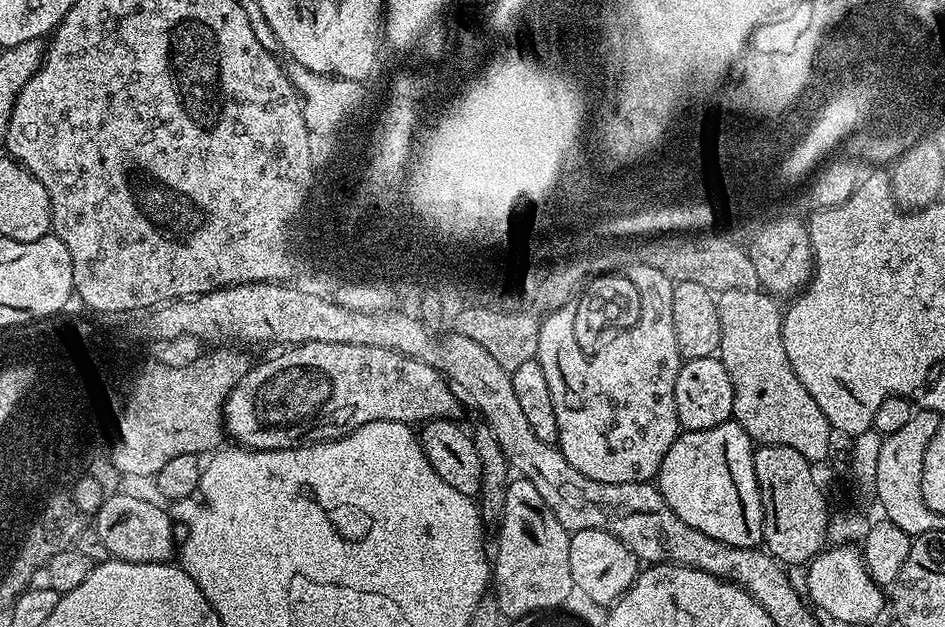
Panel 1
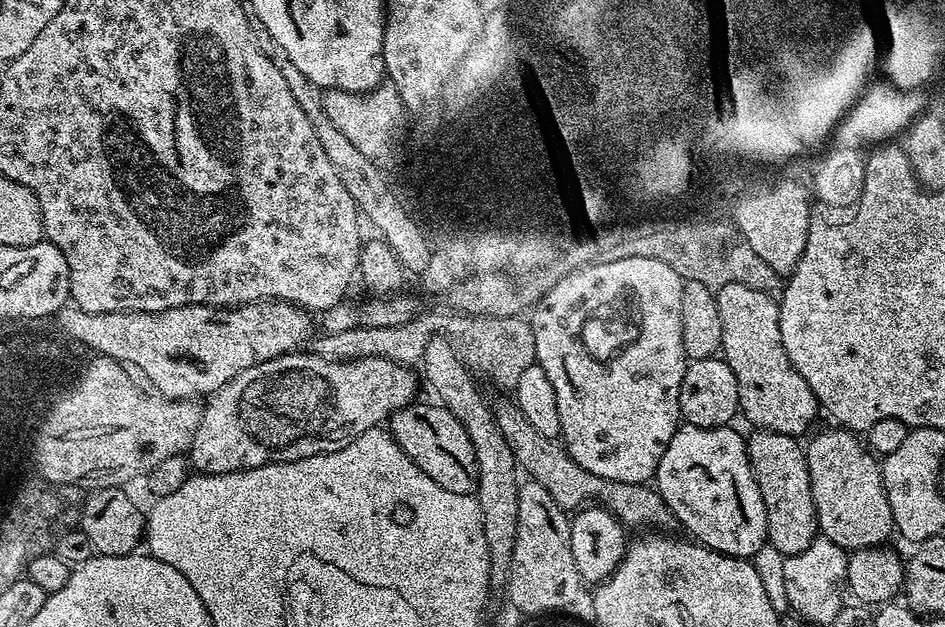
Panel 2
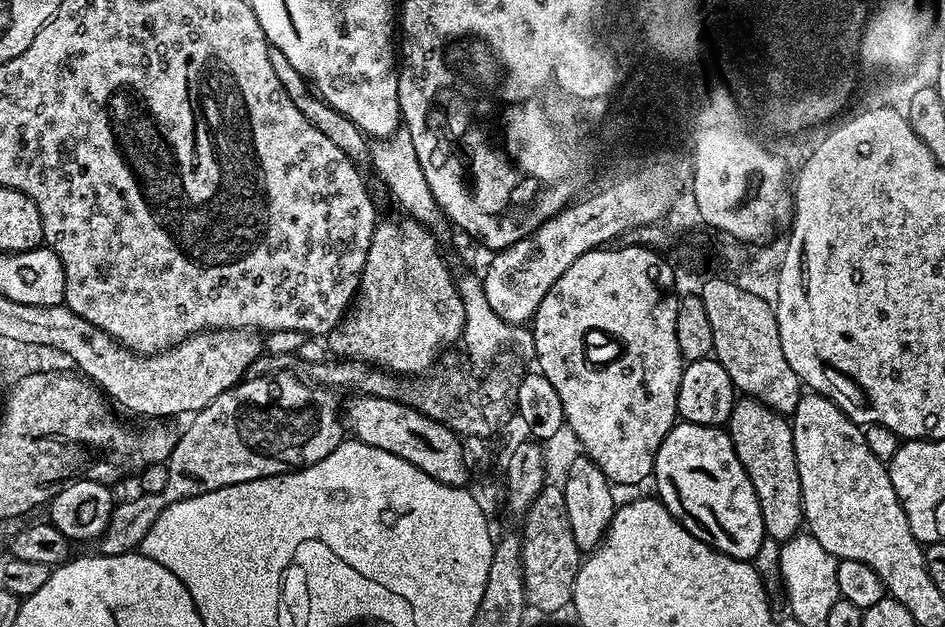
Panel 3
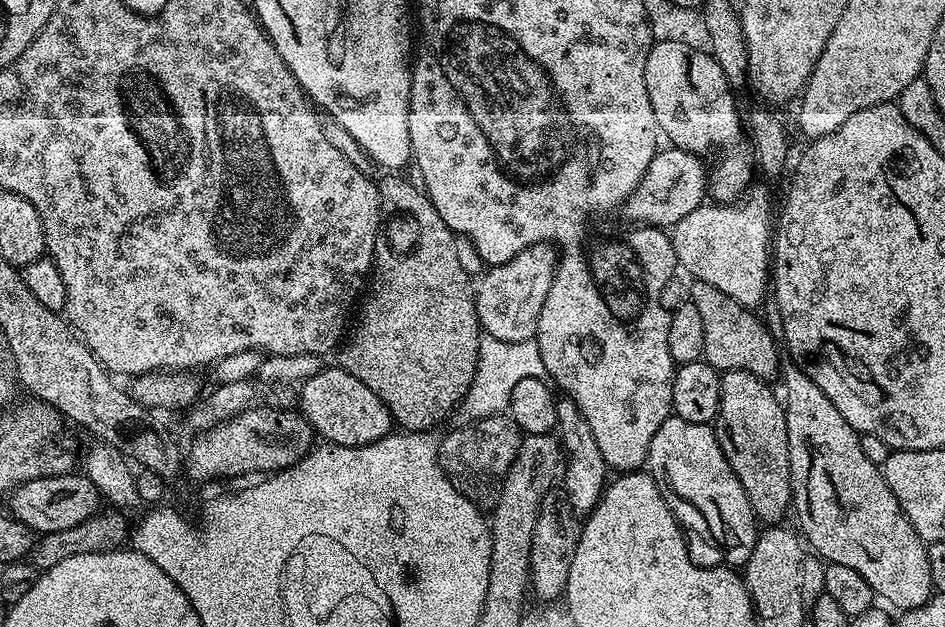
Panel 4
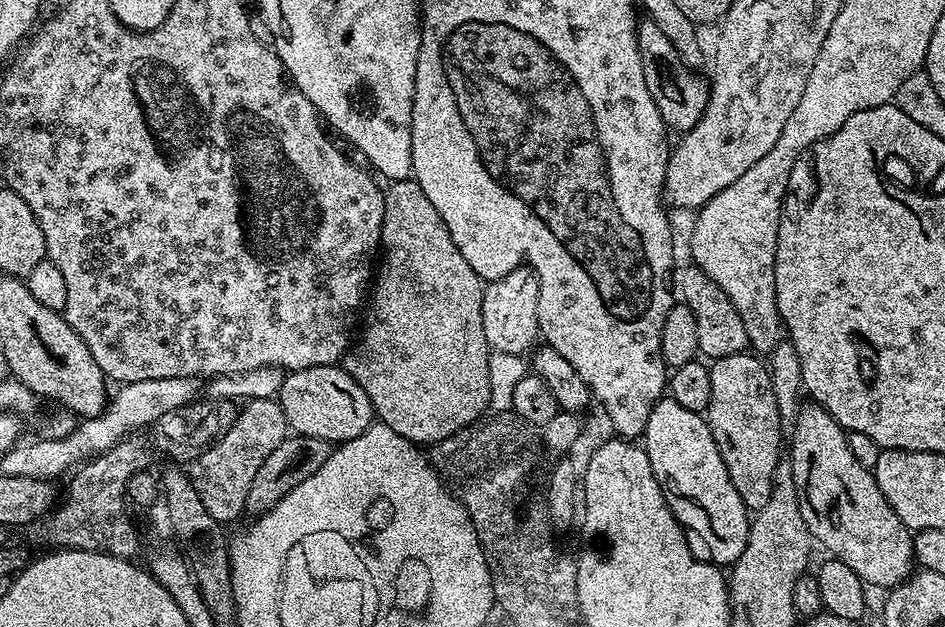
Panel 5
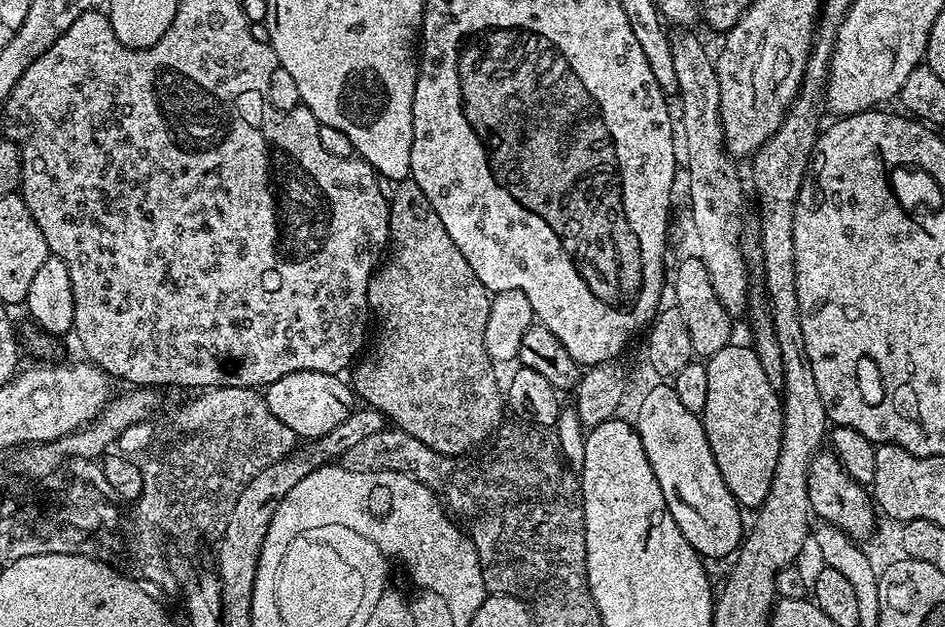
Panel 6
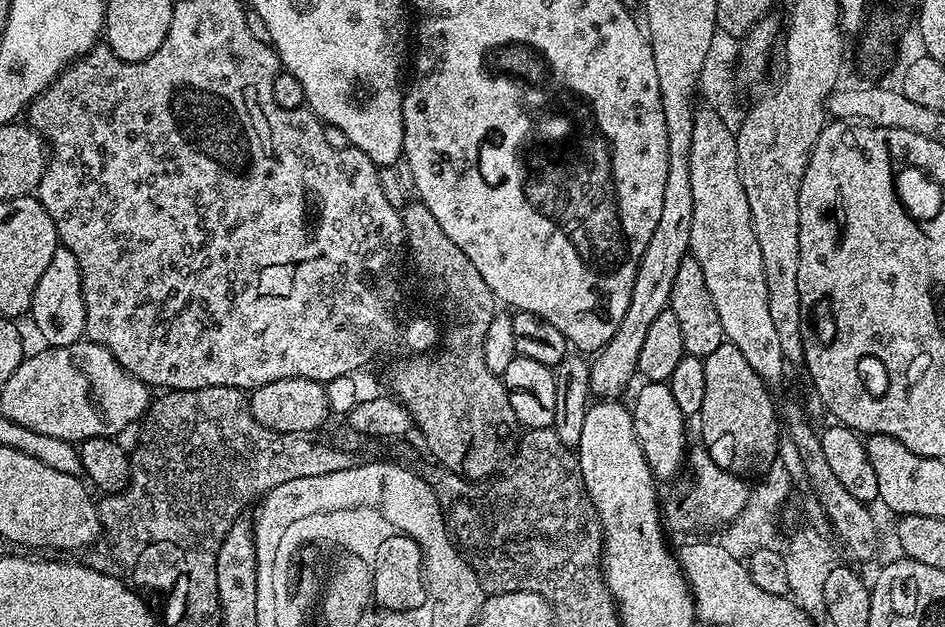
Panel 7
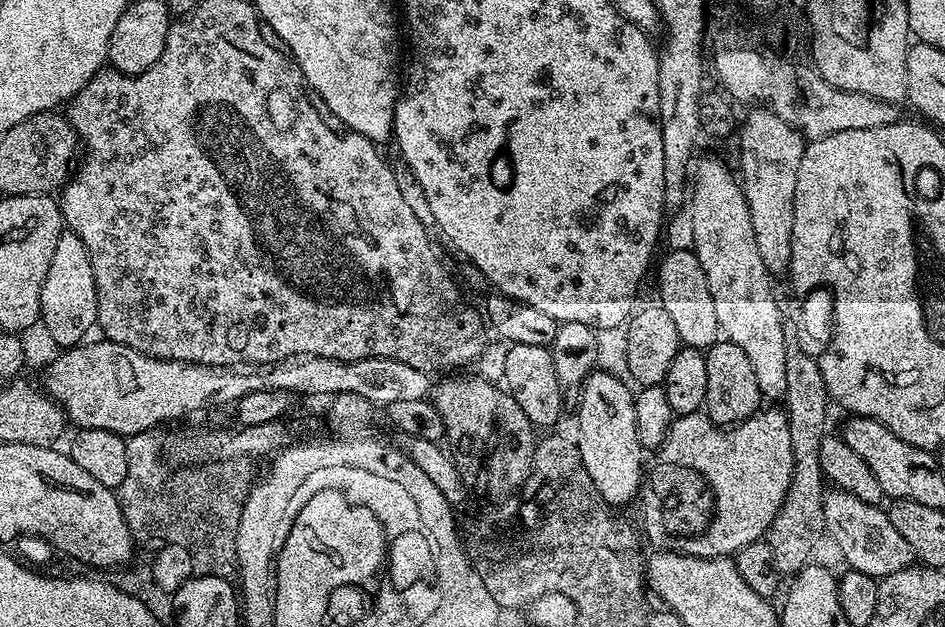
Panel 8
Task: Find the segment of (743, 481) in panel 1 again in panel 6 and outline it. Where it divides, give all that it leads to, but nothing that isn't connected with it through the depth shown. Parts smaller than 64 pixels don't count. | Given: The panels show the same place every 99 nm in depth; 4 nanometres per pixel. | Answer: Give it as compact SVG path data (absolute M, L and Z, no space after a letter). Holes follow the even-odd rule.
M656 383L660 384L641 398L634 427L654 470L654 478L658 478L658 486L662 486L662 498L666 498L666 506L674 522L678 522L678 530L682 530L686 542L690 542L701 557L709 561L719 556L731 557L746 535L746 524L744 528L740 517L742 509L726 482L722 482L722 474L718 474L718 462L714 462L703 419L682 406L671 383Z

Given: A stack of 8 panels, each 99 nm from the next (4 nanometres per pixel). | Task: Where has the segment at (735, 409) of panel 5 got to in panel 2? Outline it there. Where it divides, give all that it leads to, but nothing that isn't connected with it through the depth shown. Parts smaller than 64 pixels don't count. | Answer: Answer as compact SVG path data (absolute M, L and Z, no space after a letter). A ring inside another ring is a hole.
M756 430L747 437L748 461L766 506L767 543L781 552L781 557L806 550L818 536L814 494L811 493L805 445L795 436Z

